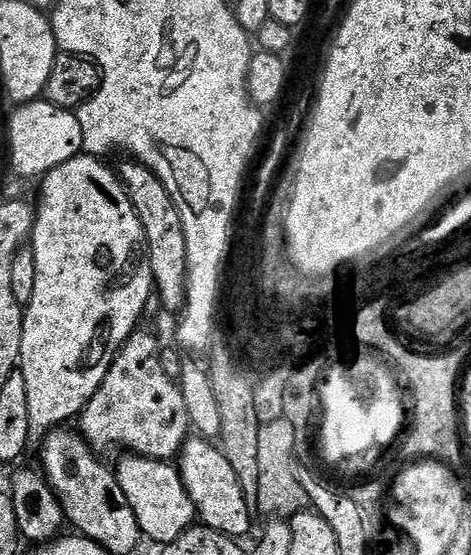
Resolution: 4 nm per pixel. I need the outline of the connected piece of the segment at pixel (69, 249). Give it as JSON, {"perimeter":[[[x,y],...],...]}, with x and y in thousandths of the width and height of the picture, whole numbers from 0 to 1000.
{"perimeter":[[[176,277],[119,299],[87,319],[89,348],[81,353],[76,380],[72,384],[72,414],[68,420],[68,445],[72,470],[76,472],[76,523],[68,523],[68,537],[51,551],[47,573],[47,638],[42,643],[42,667],[51,674],[51,697],[59,701],[59,760],[64,762],[62,816],[79,816],[91,795],[108,778],[130,773],[138,757],[168,748],[183,726],[204,710],[212,688],[229,674],[238,652],[248,645],[259,620],[295,589],[293,580],[304,575],[301,560],[323,521],[327,519],[327,495],[314,472],[314,450],[306,429],[306,407],[297,407],[297,393],[289,393],[289,378],[272,357],[268,341],[251,326],[251,312],[240,301],[231,303],[206,281]]]}

